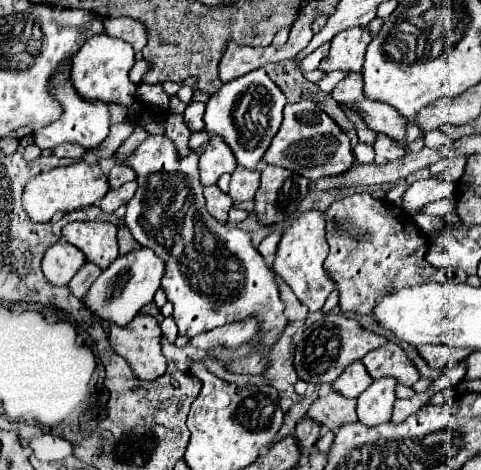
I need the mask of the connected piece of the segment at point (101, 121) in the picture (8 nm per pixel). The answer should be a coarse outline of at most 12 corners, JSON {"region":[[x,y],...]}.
{"region":[[67,57],[51,75],[49,93],[63,113],[35,133],[53,149],[101,145],[109,133],[107,105],[83,101],[71,85]]}

